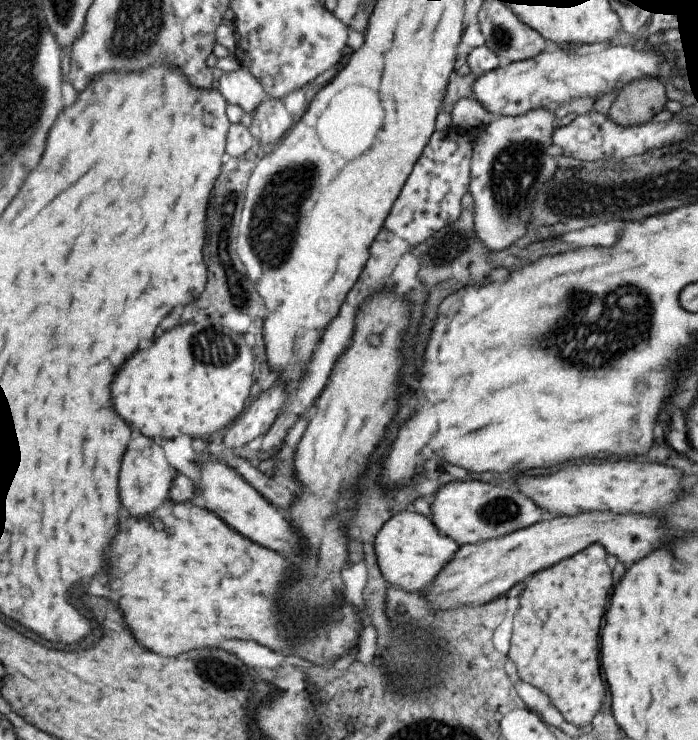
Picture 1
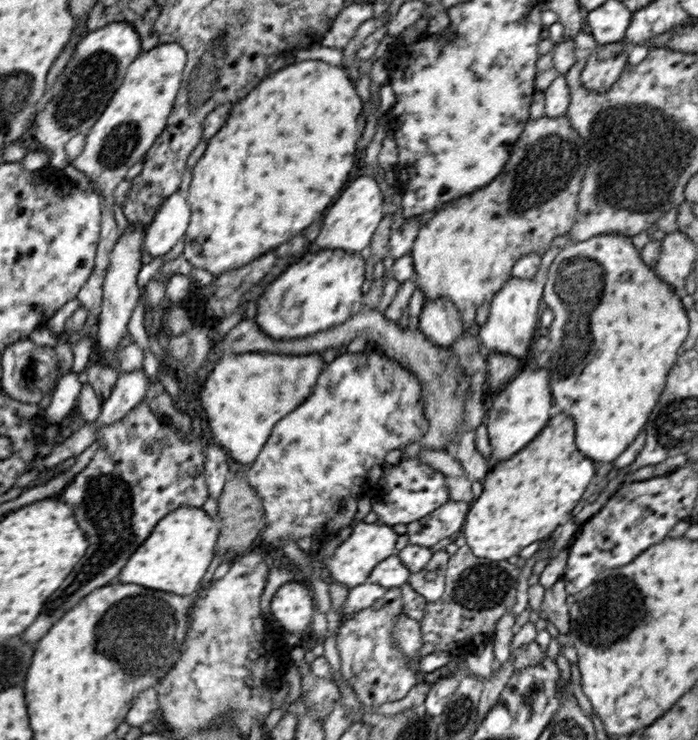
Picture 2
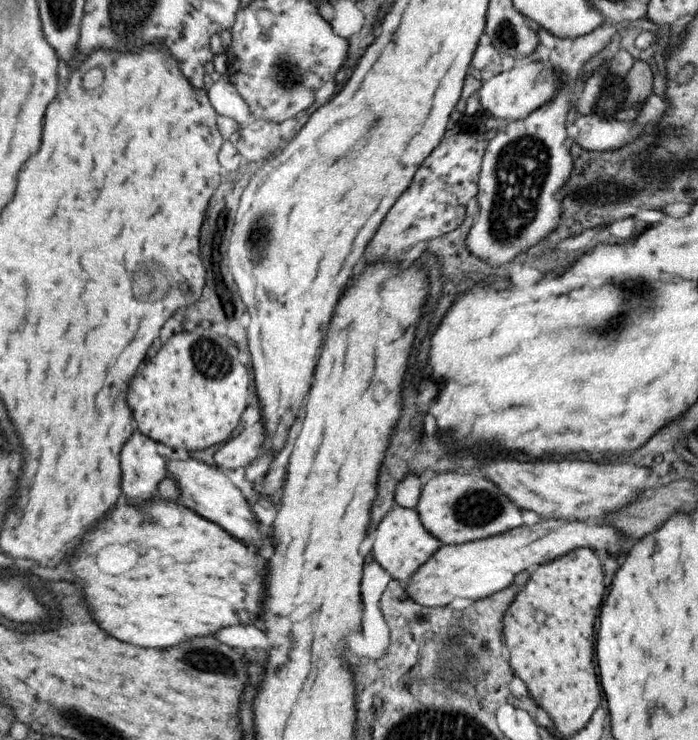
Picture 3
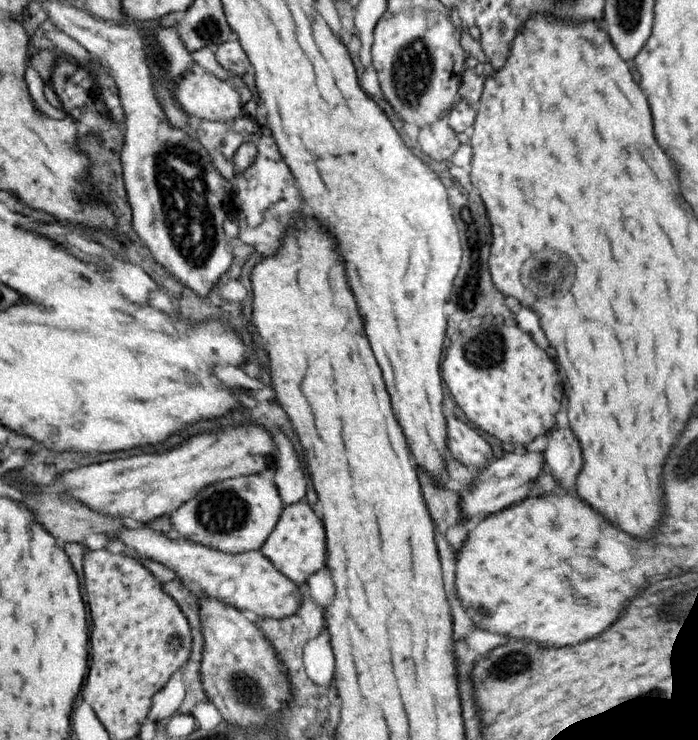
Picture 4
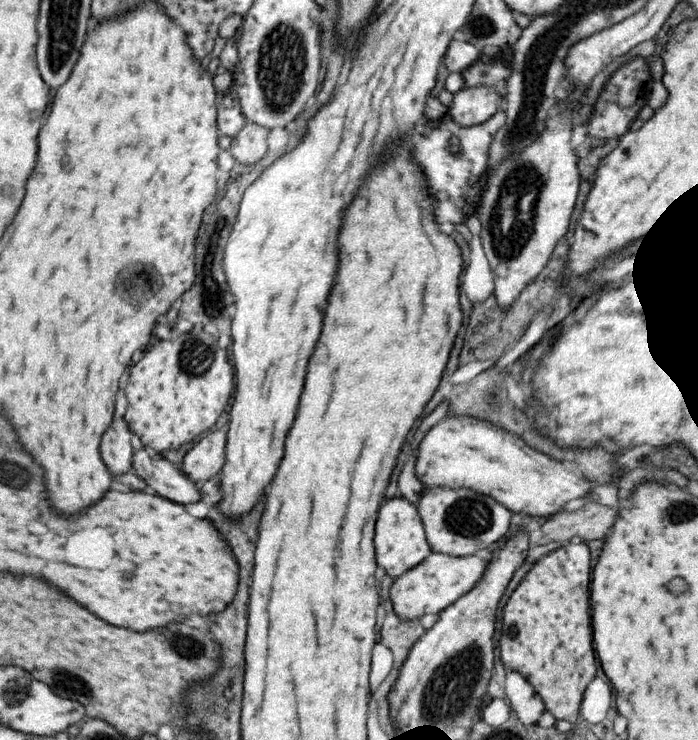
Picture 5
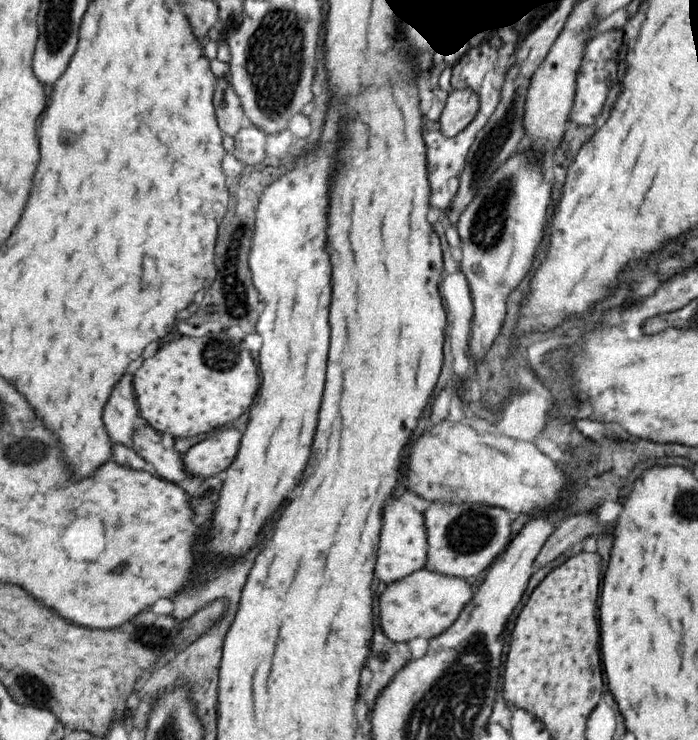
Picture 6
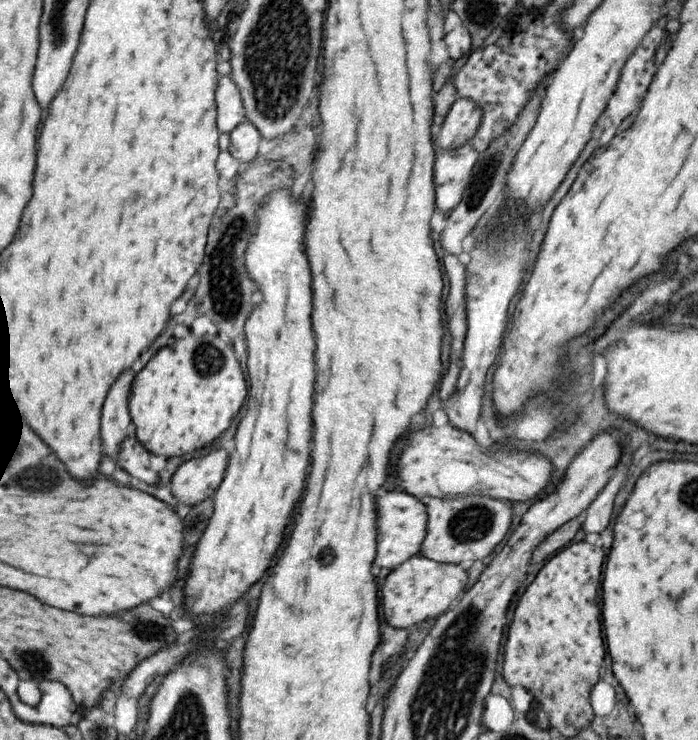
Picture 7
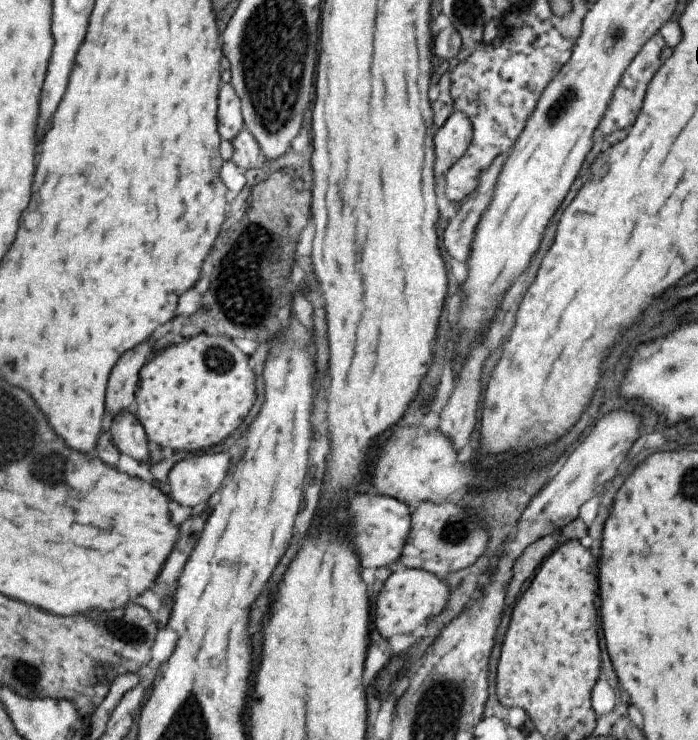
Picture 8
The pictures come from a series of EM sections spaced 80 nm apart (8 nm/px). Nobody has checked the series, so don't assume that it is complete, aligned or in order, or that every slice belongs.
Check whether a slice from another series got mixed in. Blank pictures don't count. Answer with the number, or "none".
2

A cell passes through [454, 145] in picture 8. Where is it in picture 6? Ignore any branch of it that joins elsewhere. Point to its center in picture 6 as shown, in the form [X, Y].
[460, 108]

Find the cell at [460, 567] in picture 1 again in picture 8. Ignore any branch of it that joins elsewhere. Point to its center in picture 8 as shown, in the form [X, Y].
[410, 597]

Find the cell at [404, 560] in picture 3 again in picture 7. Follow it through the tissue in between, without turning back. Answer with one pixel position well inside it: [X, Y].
[401, 518]

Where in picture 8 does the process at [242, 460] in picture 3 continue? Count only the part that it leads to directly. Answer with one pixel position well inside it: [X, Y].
[191, 482]

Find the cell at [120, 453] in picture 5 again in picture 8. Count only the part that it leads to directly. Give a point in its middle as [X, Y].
[122, 385]

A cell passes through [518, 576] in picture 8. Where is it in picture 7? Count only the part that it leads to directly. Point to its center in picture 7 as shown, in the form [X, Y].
[556, 541]

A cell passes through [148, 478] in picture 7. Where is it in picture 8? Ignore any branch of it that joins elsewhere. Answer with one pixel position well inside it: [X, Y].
[127, 434]

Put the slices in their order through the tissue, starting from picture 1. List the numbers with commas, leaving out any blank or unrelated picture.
1, 3, 4, 5, 6, 7, 8

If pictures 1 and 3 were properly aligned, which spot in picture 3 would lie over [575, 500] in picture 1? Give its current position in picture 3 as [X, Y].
[566, 500]

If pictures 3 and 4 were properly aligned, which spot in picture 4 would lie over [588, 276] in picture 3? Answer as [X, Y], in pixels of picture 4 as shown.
[116, 286]

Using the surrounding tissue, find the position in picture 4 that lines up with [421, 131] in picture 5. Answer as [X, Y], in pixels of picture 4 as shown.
[278, 138]

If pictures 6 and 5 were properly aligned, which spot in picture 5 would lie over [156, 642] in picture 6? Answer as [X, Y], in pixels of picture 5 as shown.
[179, 645]

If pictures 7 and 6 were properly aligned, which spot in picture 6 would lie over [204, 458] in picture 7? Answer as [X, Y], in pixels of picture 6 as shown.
[214, 445]

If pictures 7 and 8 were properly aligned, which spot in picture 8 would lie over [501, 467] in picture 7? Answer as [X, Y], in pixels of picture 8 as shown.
[494, 466]

